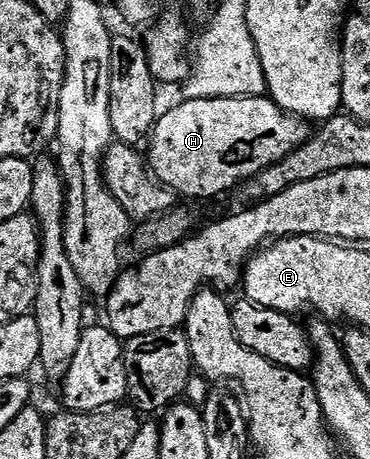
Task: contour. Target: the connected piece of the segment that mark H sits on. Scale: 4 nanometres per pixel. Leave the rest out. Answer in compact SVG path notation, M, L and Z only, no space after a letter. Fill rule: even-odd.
M270 96L261 97L222 97L221 99L193 99L192 101L180 100L180 105L175 105L171 110L160 112L159 120L155 122L155 128L151 131L149 138L149 146L151 145L151 153L149 152L149 164L152 173L157 181L162 181L172 189L180 198L183 197L219 197L222 193L227 193L231 188L242 186L244 181L255 177L263 169L269 168L273 163L277 163L281 159L285 159L285 155L289 155L297 147L301 147L301 143L305 143L309 136L309 125L302 117L295 117L292 113L287 113L276 101L271 100Z

